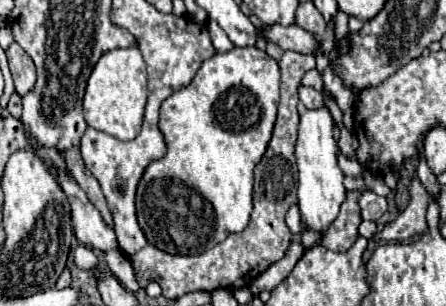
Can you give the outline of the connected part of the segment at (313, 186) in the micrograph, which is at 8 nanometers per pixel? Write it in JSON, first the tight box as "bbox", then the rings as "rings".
{"bbox":[296,106,346,232],"rings":[[[326,106],[316,110],[306,110],[300,114],[298,140],[296,140],[296,158],[298,158],[298,206],[302,222],[308,230],[326,232],[328,226],[336,220],[342,202],[346,200],[346,188],[342,184],[344,172],[338,164],[338,142],[332,136],[334,120]]]}

